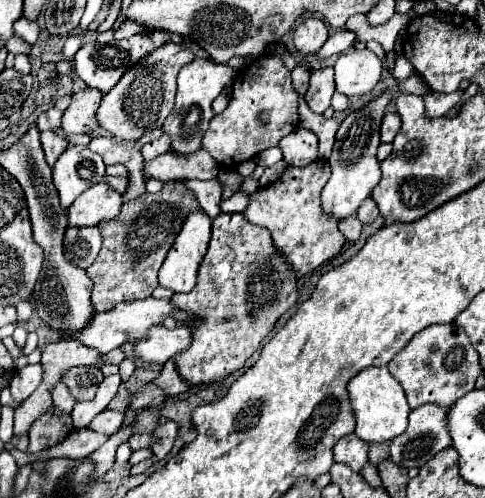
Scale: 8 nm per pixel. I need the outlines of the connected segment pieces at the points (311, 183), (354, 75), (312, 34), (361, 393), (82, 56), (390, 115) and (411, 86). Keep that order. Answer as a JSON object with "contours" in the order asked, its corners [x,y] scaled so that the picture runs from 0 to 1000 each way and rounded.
{"contours":[[[[662,321],[625,337],[596,333],[575,361],[534,382],[505,422],[505,438],[513,446],[559,462],[567,494],[596,518],[608,550],[616,554],[699,510],[711,490],[711,474],[699,466],[695,446],[687,446],[687,438],[670,438],[670,426],[658,414],[658,390],[678,361],[678,349],[678,329]]],[[[761,96],[715,100],[691,129],[695,185],[711,193],[748,193],[773,177],[786,141],[790,124]]],[[[629,36],[612,56],[608,56],[608,68],[604,68],[604,84],[608,84],[608,96],[625,108],[645,108],[654,104],[670,80],[678,72],[678,60],[674,60],[674,48],[658,36]]],[[[761,739],[740,747],[732,759],[715,771],[720,787],[720,811],[728,823],[728,835],[736,843],[732,876],[740,876],[748,888],[781,892],[819,880],[839,859],[839,835],[847,827],[835,787],[827,771],[802,751],[798,739]]],[[[315,60],[315,64],[291,64],[291,68],[278,68],[270,76],[258,76],[258,80],[233,80],[229,88],[221,92],[208,92],[200,84],[192,88],[175,88],[159,100],[155,116],[151,116],[151,137],[155,137],[155,149],[188,177],[200,177],[208,181],[212,189],[221,189],[249,157],[249,149],[266,137],[266,129],[274,133],[274,124],[287,124],[295,112],[303,112],[311,100],[320,100],[324,92],[340,88],[344,80],[357,80],[357,84],[377,84],[377,76],[369,68],[357,68],[357,72],[344,72],[340,64],[328,64],[328,60]]],[[[798,225],[786,245],[786,285],[810,285],[823,257],[827,257],[827,237],[814,225]]],[[[856,145],[843,157],[835,157],[835,161],[814,161],[814,173],[827,185],[852,185],[852,189],[864,189],[864,193],[885,189],[885,177],[880,177],[876,161],[864,149],[856,149]]]]}

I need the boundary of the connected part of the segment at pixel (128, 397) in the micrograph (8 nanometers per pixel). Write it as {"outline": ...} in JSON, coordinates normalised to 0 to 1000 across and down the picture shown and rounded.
{"outline":[[[249,771],[249,775],[245,775],[245,787],[237,791],[237,799],[225,807],[225,815],[221,815],[216,823],[245,823],[245,827],[258,827],[258,819],[270,811],[274,795],[278,795],[278,787],[262,783],[258,771]]]}

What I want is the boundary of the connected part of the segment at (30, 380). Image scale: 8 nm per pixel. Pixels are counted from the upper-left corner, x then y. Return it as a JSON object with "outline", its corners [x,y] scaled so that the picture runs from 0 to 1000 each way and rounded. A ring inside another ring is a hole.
{"outline":[[[56,731],[52,739],[39,739],[23,763],[23,775],[19,775],[27,803],[31,807],[56,803],[76,783],[85,763],[89,763],[85,731]]]}

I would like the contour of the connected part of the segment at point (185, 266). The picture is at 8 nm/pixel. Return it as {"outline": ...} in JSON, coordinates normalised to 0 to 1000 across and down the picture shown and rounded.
{"outline":[[[419,426],[390,430],[365,486],[348,502],[332,542],[328,574],[357,586],[394,586],[435,478],[435,442]]]}

